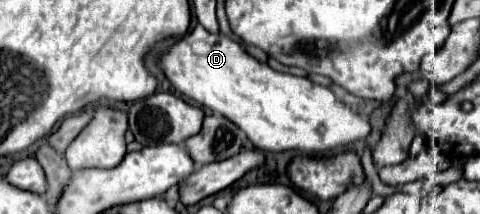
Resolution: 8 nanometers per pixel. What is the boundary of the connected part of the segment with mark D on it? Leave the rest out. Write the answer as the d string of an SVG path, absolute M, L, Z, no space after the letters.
M200 24L182 40L178 40L168 50L168 54L162 56L160 64L176 90L232 120L240 130L246 132L248 140L264 152L298 150L308 156L322 156L330 150L342 150L354 142L362 142L372 132L368 118L352 110L348 104L340 102L330 88L314 84L308 78L276 72L268 64L260 64L256 58L252 58L238 42L222 34L212 34Z

